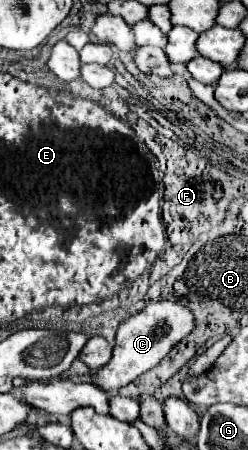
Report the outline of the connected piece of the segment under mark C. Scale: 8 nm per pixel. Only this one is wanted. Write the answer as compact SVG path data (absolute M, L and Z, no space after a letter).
M174 301L148 303L142 311L130 315L128 319L124 319L124 323L120 323L116 331L114 355L106 367L90 373L92 383L100 385L102 391L106 391L108 395L114 395L120 387L132 383L136 377L156 367L172 351L172 347L178 345L178 341L186 339L186 335L192 333L192 329L194 313L188 307L182 307Z

